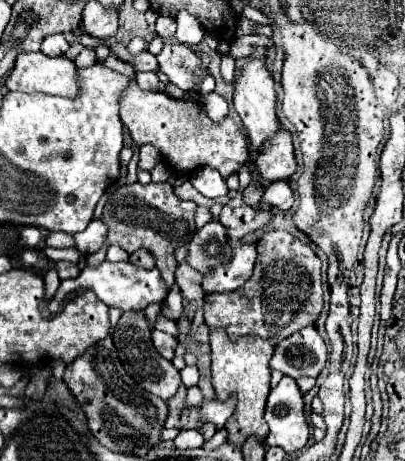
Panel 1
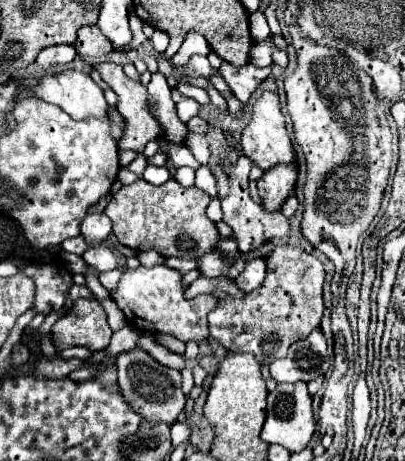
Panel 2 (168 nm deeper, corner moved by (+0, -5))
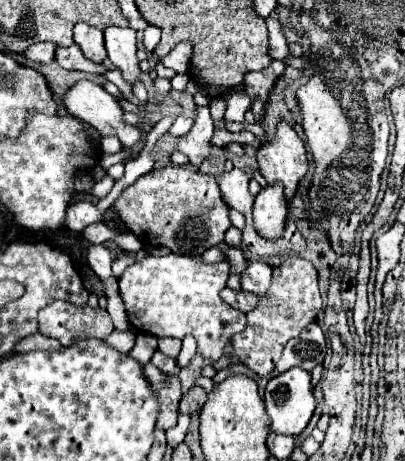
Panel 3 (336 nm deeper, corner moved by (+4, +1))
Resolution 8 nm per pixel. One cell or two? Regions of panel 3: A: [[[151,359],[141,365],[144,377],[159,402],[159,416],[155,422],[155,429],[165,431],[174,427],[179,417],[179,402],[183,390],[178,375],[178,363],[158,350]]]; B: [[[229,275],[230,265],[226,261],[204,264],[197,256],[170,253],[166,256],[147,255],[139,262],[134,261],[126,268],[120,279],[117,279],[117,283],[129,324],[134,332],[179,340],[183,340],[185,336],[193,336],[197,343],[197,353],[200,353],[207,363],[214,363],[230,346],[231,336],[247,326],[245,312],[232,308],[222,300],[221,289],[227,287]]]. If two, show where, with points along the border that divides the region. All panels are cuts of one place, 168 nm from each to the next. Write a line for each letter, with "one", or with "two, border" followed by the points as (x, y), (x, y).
A: two, border (149, 362), (151, 361), (166, 374), (177, 373)
B: one

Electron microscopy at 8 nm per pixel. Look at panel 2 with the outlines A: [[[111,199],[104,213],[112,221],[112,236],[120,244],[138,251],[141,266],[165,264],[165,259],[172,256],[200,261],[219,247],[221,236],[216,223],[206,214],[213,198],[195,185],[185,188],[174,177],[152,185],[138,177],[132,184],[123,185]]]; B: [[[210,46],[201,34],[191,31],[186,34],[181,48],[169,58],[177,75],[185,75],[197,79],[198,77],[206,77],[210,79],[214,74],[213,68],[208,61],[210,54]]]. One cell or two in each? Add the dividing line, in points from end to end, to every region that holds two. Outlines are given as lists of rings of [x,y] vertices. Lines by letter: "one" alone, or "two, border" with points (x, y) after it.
A: two, border (138, 251), (155, 249), (165, 258)
B: two, border (207, 57), (197, 54), (186, 65), (174, 67)

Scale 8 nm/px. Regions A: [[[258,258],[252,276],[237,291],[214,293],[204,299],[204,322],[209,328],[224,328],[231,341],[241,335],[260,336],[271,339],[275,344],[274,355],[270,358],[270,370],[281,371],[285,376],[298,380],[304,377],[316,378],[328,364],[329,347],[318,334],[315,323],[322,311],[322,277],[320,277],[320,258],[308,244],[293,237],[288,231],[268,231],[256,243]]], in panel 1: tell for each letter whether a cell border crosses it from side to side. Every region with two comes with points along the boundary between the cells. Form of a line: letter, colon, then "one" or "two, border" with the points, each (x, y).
A: two, border (314, 325), (304, 326), (285, 336), (275, 344)

